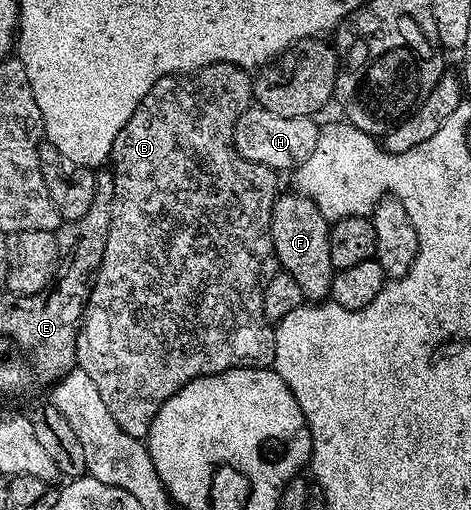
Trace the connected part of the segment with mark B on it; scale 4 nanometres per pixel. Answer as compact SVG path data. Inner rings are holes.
M223 61L207 65L194 73L173 75L158 79L150 91L138 103L118 137L114 139L110 158L110 172L114 179L114 199L112 200L112 222L106 239L106 251L102 255L96 284L84 306L80 331L76 334L76 365L98 387L98 395L114 415L114 423L126 431L126 435L147 438L148 428L158 415L162 403L170 399L186 383L199 377L209 377L215 373L225 373L227 369L267 369L276 359L276 331L273 322L264 316L264 290L260 282L259 268L272 251L272 212L278 196L276 189L277 170L265 165L239 163L232 165L234 158L234 131L241 115L253 104L253 74L243 65L231 65Z

